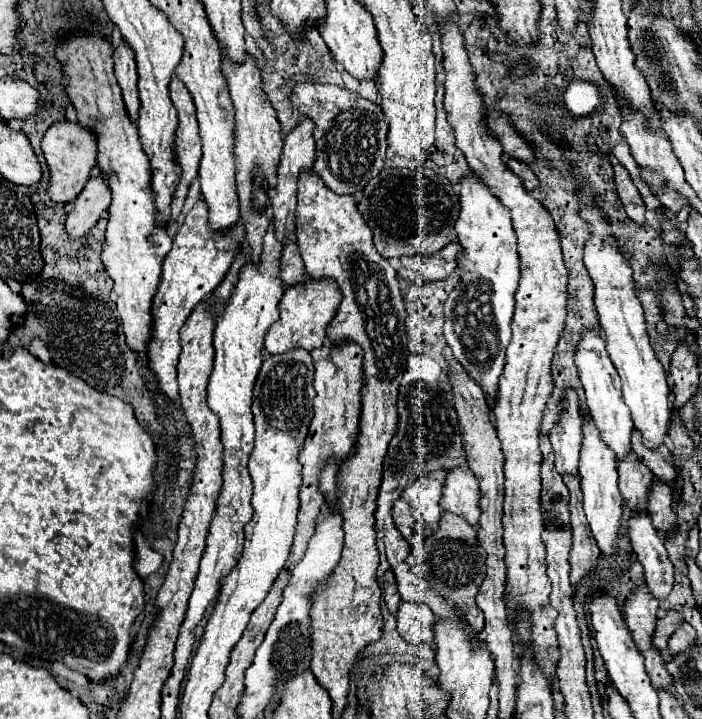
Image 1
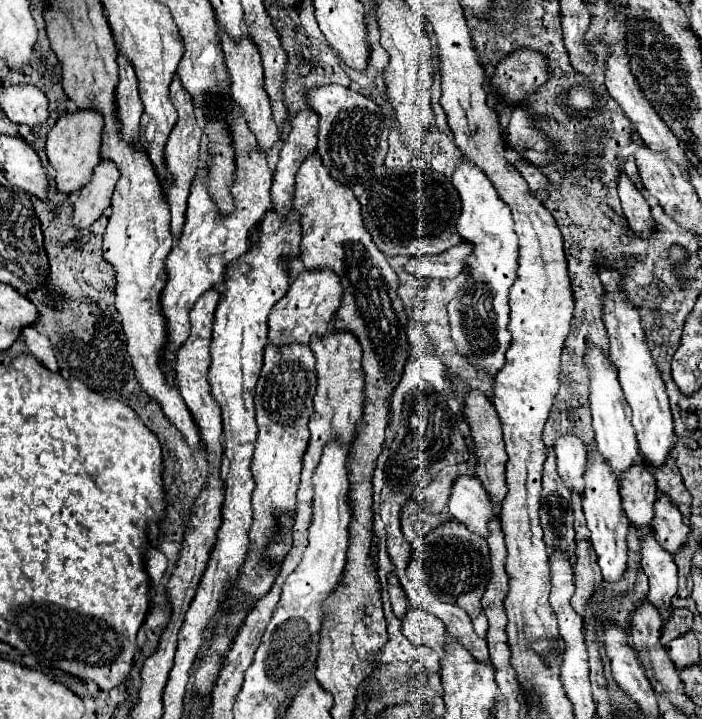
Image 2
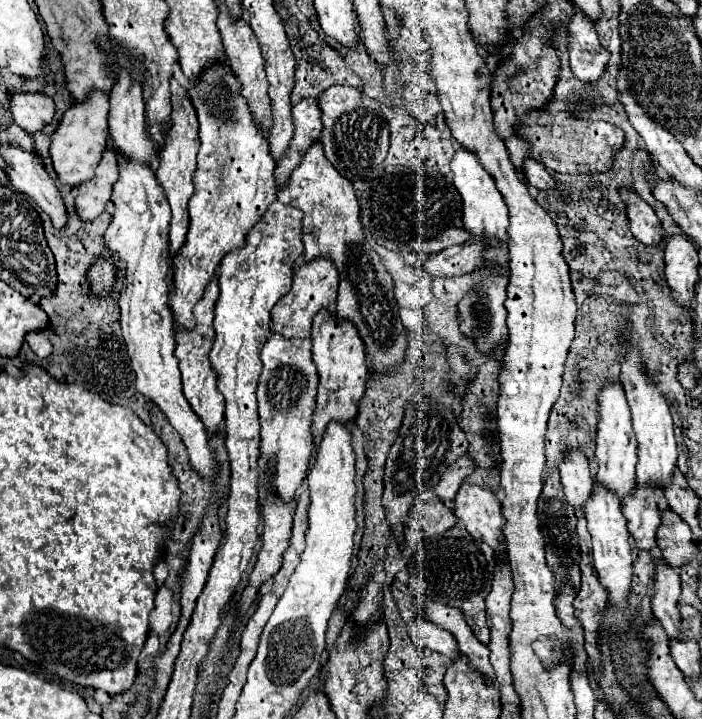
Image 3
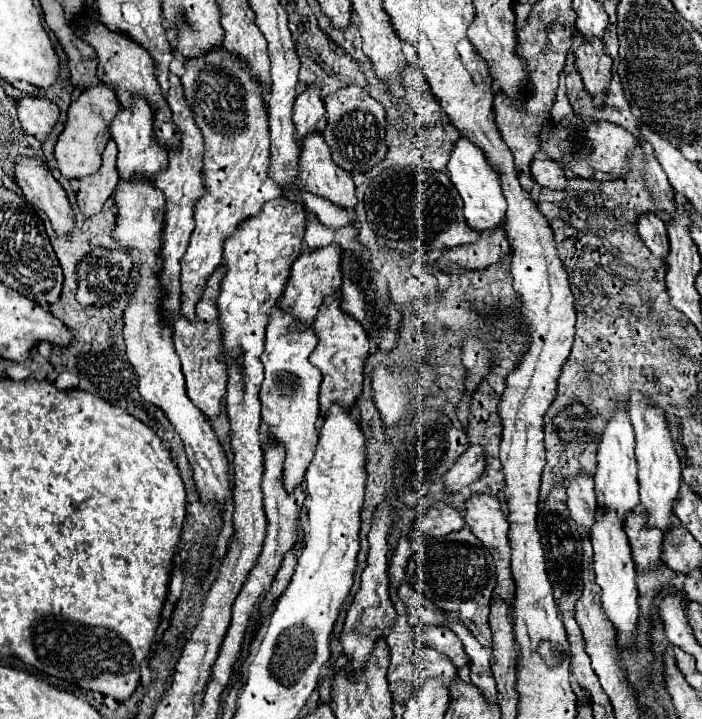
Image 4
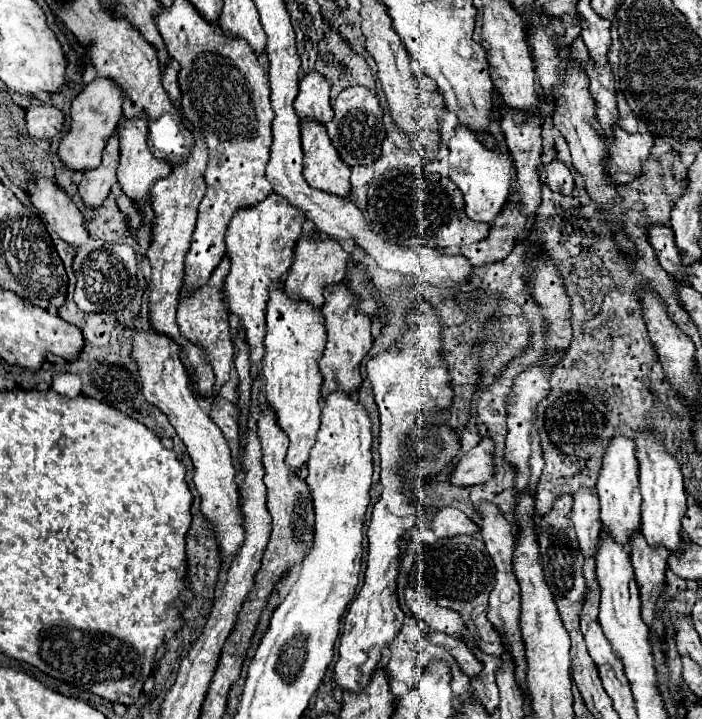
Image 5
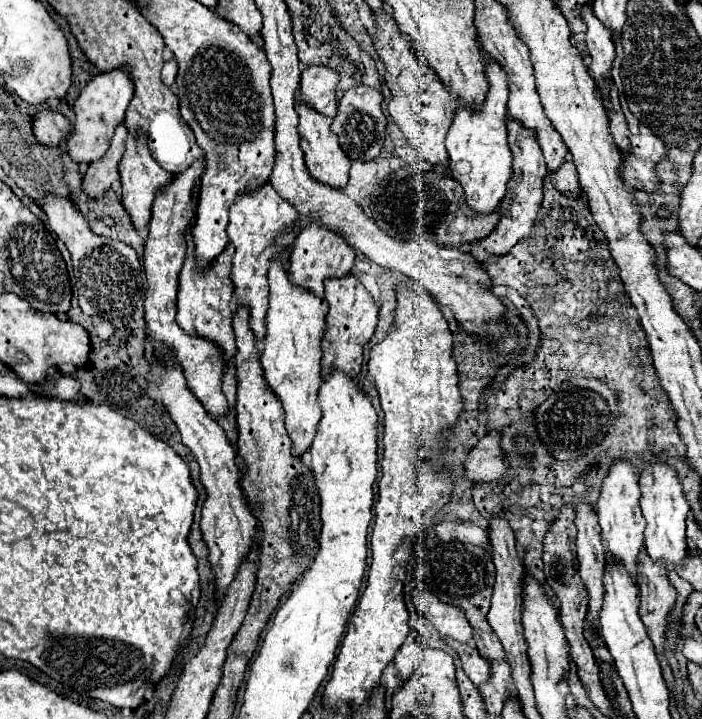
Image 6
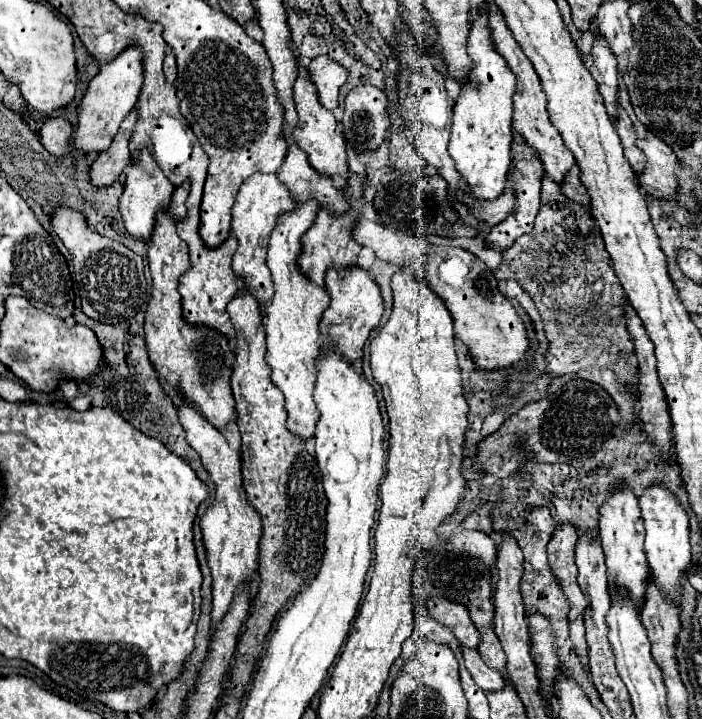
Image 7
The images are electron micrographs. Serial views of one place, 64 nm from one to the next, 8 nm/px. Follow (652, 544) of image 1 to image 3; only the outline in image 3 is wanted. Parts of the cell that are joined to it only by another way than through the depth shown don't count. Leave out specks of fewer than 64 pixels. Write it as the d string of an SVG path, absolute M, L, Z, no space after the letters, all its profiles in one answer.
M662 560L656 568L656 590L652 596L652 610L670 640L680 640L680 628L682 628L680 608L678 608L680 592L682 590L678 572Z

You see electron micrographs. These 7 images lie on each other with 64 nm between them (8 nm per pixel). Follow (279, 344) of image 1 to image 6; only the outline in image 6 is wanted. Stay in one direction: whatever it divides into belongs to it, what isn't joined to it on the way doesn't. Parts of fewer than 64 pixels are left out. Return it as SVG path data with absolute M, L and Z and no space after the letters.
M316 220L308 228L304 228L294 242L294 250L290 254L290 278L298 286L308 288L318 296L324 296L324 280L332 276L346 276L354 266L354 260L356 250L340 234L324 228L324 224Z

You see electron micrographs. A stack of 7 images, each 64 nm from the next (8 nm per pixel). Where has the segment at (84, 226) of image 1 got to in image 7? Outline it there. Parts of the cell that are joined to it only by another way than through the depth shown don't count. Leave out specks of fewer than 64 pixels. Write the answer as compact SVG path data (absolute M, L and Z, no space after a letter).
M136 108L126 116L126 120L122 122L118 134L114 136L110 148L106 152L102 152L90 170L90 178L92 184L96 186L110 186L112 182L116 182L122 174L122 170L130 164L130 150L128 150L128 142L132 138L132 132L136 128L136 120L138 120L138 112Z

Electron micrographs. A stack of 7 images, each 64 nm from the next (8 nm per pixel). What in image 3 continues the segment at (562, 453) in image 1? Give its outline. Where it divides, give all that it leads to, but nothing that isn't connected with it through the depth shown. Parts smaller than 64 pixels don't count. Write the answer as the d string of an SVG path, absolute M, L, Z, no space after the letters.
M568 452L566 460L560 464L560 478L568 504L584 510L584 502L588 502L594 488L588 460L580 452Z

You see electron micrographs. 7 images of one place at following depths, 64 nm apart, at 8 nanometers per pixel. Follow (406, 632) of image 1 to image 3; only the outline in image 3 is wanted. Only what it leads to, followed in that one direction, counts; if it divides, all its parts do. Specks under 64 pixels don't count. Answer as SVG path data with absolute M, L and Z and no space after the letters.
M420 614L410 624L410 636L412 636L412 642L416 648L430 648L434 652L444 654L450 660L456 660L456 656L460 654L456 638L448 630L430 622L424 614Z

